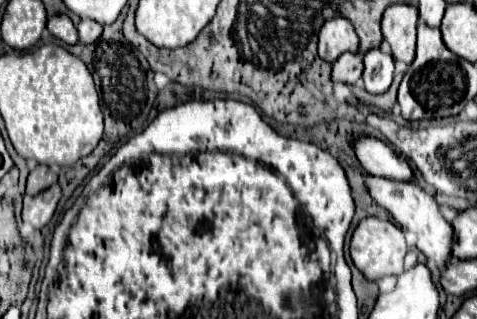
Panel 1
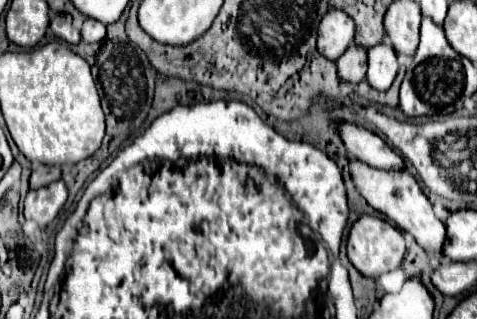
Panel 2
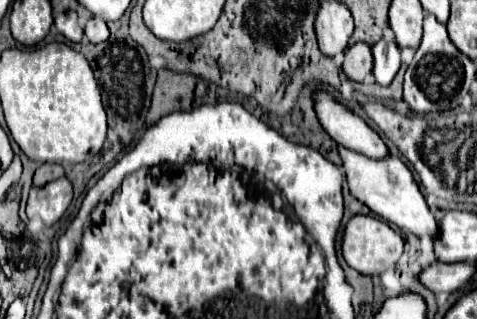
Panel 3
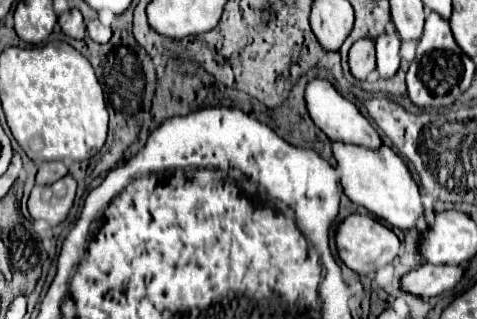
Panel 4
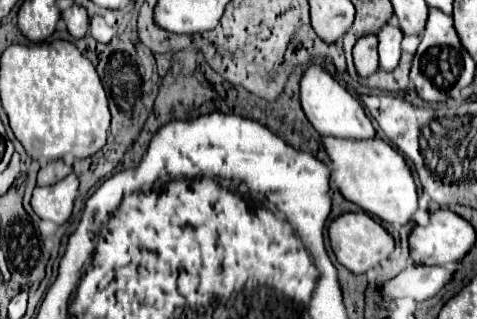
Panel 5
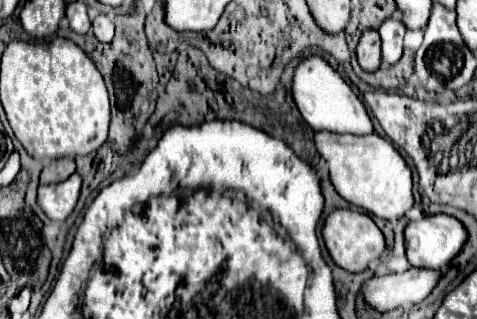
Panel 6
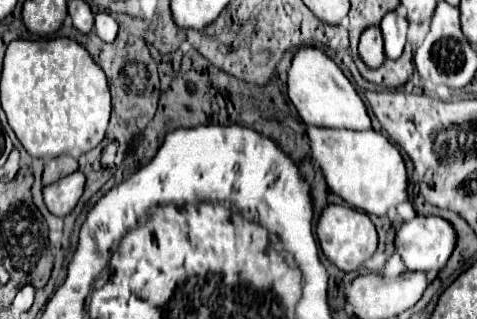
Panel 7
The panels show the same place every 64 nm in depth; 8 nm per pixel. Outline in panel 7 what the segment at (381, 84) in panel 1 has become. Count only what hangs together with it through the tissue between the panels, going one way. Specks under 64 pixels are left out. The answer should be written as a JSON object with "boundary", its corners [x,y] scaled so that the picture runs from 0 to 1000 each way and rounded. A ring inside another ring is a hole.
{"boundary":[[[830,31],[826,38],[813,38],[801,56],[797,94],[801,94],[801,113],[805,113],[805,163],[809,163],[809,182],[813,188],[839,182],[839,169],[847,157],[847,138],[851,138],[851,94],[855,94],[851,50],[847,44],[834,44]]]}

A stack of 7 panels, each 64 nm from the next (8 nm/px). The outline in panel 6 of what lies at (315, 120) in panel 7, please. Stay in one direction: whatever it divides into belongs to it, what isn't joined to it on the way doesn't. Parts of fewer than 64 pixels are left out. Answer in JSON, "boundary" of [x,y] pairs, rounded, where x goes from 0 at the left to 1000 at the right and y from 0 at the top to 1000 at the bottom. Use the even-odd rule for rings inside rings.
{"boundary":[[[654,176],[633,188],[616,226],[612,257],[616,320],[633,357],[633,370],[662,408],[683,408],[700,420],[746,420],[767,426],[780,420],[780,376],[755,320],[755,307],[738,288],[738,276],[717,251],[717,238],[671,176]]]}

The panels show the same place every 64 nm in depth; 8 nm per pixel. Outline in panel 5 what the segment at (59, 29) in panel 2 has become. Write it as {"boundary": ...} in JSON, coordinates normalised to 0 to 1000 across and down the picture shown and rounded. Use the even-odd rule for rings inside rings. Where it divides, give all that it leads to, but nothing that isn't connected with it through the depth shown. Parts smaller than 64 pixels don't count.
{"boundary":[[[155,13],[151,25],[134,31],[130,63],[138,69],[138,88],[155,119],[176,119],[180,88],[184,88],[184,50],[180,50],[180,31],[172,19]]]}

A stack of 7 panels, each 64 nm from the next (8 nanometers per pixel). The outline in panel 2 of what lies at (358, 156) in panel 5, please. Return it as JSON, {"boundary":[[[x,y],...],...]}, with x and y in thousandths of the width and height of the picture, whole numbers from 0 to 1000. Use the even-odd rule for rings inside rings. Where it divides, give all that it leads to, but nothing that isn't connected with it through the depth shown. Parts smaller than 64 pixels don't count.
{"boundary":[[[738,502],[734,520],[738,520],[734,545],[738,545],[746,589],[759,602],[759,614],[771,627],[780,652],[809,671],[839,721],[860,727],[872,746],[876,771],[885,771],[897,803],[927,796],[931,752],[935,752],[935,702],[910,677],[897,614],[885,602],[876,571],[851,533],[847,539],[805,539],[805,533],[776,527],[751,502]]]}

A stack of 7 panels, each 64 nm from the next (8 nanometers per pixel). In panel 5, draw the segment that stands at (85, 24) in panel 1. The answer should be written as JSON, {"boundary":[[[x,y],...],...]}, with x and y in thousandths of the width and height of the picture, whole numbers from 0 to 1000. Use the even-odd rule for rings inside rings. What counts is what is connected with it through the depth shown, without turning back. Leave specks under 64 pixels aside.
{"boundary":[[[201,50],[189,63],[189,107],[201,132],[214,132],[214,138],[226,138],[231,119],[239,113],[235,88],[214,63],[214,53]]]}

